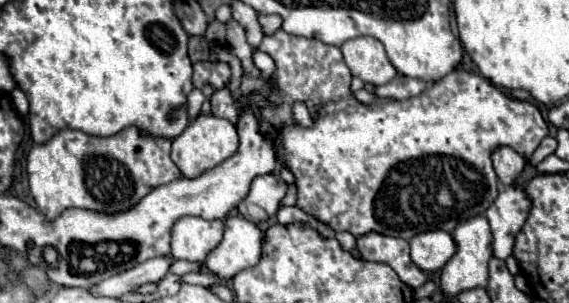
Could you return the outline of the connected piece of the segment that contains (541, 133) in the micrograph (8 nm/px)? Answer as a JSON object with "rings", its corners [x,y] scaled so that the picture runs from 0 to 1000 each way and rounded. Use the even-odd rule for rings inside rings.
{"rings":[[[411,63],[401,69],[397,162],[401,162],[408,182],[415,182],[415,188],[422,195],[422,208],[425,208],[425,228],[429,228],[429,248],[425,248],[425,267],[422,267],[422,300],[425,300],[425,314],[464,314],[464,320],[475,333],[475,353],[453,353],[453,347],[429,347],[429,353],[425,353],[425,347],[418,347],[418,340],[411,333],[404,287],[394,287],[394,294],[376,300],[376,314],[369,320],[373,380],[390,386],[390,393],[401,393],[404,406],[415,413],[422,373],[425,373],[432,353],[443,353],[446,380],[457,393],[457,439],[471,439],[471,432],[492,439],[492,485],[496,485],[496,498],[499,498],[499,512],[492,512],[492,531],[496,531],[496,538],[517,571],[517,584],[520,584],[520,624],[524,624],[524,650],[520,650],[524,663],[520,663],[520,677],[524,677],[534,703],[541,703],[541,710],[555,716],[559,729],[580,743],[587,762],[612,762],[612,769],[619,769],[622,782],[643,776],[643,769],[654,769],[654,762],[657,762],[657,769],[671,769],[671,776],[703,782],[703,789],[721,795],[728,776],[745,769],[745,762],[763,762],[763,756],[777,756],[777,762],[794,769],[798,749],[801,749],[808,729],[819,729],[819,723],[826,723],[826,716],[833,716],[833,710],[851,703],[851,696],[858,690],[858,677],[861,677],[861,670],[872,657],[872,644],[875,644],[875,584],[872,584],[872,571],[868,571],[868,558],[865,558],[865,525],[861,525],[865,498],[868,498],[872,485],[879,485],[879,479],[893,479],[893,485],[907,492],[914,512],[931,518],[931,512],[938,505],[938,492],[949,479],[949,465],[963,446],[963,406],[953,393],[946,353],[938,353],[938,347],[928,340],[928,333],[910,333],[910,327],[889,320],[875,287],[868,287],[868,281],[865,281],[861,267],[854,267],[847,248],[837,248],[837,241],[826,241],[826,234],[815,234],[815,228],[798,228],[794,241],[787,241],[787,248],[777,254],[773,267],[759,274],[738,320],[721,320],[721,327],[714,327],[714,333],[689,333],[689,340],[675,340],[675,347],[664,347],[664,353],[650,353],[650,347],[633,340],[633,333],[619,314],[619,294],[615,294],[619,241],[615,241],[615,228],[608,221],[608,208],[605,208],[605,195],[601,195],[601,168],[598,168],[594,155],[587,155],[587,149],[573,149],[573,142],[566,142],[566,135],[559,135],[559,129],[517,122],[517,116],[506,116],[503,102],[496,102],[496,96],[489,96],[482,116],[467,116],[467,122],[460,129],[460,142],[453,149],[453,168],[464,168],[464,175],[471,175],[471,182],[482,195],[482,208],[485,208],[482,261],[460,254],[457,228],[446,215],[446,195],[443,195],[446,155],[436,149],[436,135],[432,135],[432,122],[429,122],[429,96],[425,96]],[[520,333],[531,333],[531,340],[541,353],[541,366],[545,366],[545,380],[548,380],[548,399],[552,399],[548,419],[531,419],[531,413],[524,413],[524,406],[517,399],[517,386],[513,386],[513,340],[520,340]]]}

